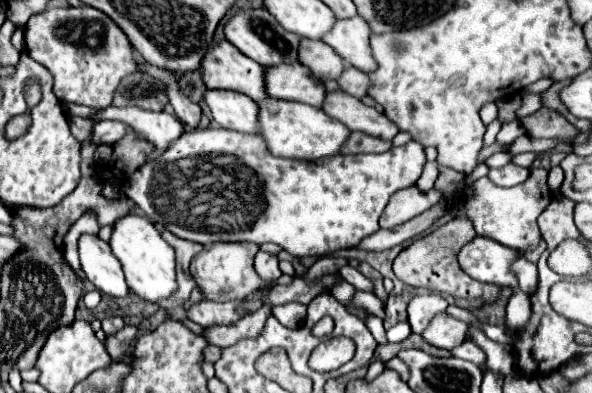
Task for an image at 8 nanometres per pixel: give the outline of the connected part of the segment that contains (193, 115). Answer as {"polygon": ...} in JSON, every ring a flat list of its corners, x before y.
{"polygon":[[138,64,138,70,152,76,152,78,156,78,156,80,160,80,164,84,164,92,168,96,168,102,174,108,174,114,186,124,186,128,194,130,198,126,198,122,200,122,202,110,200,110,198,104,190,102,190,98,182,94,182,90,180,90,180,86,176,82,176,76,172,72,168,72,168,70,156,68,152,64]]}

